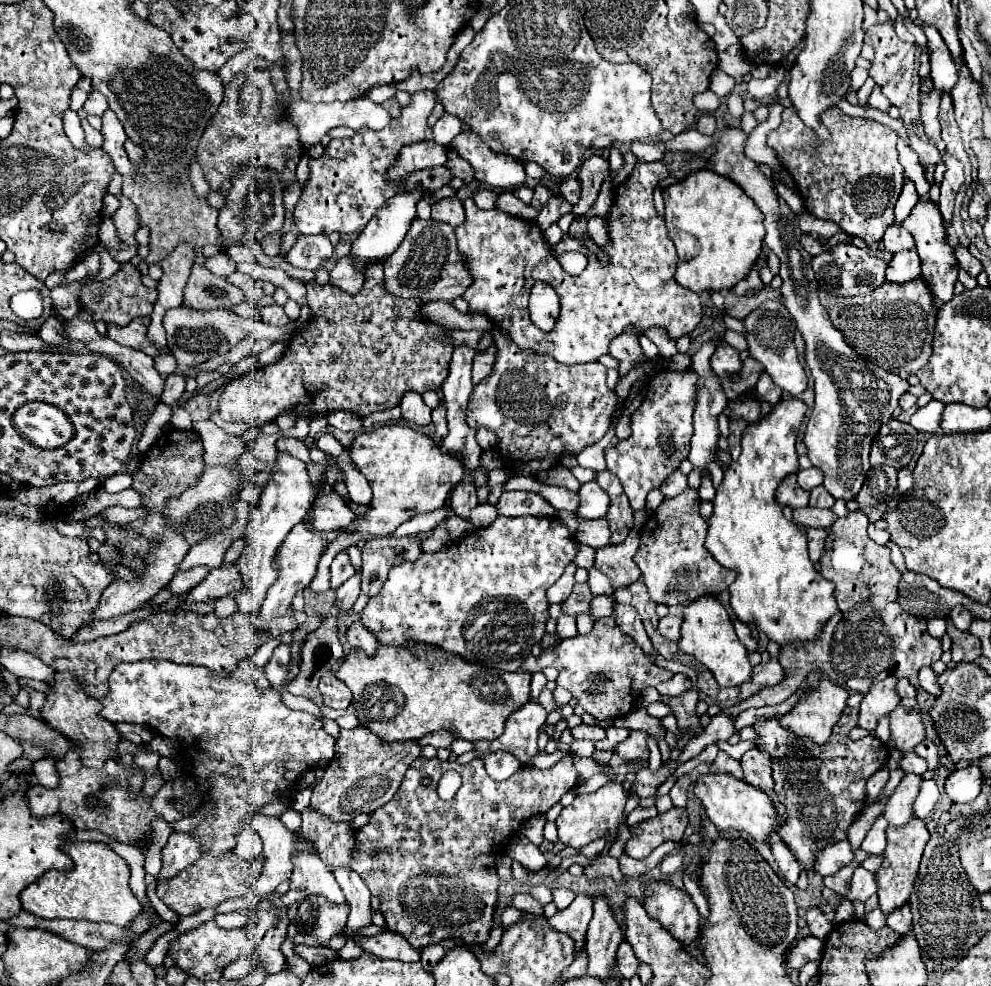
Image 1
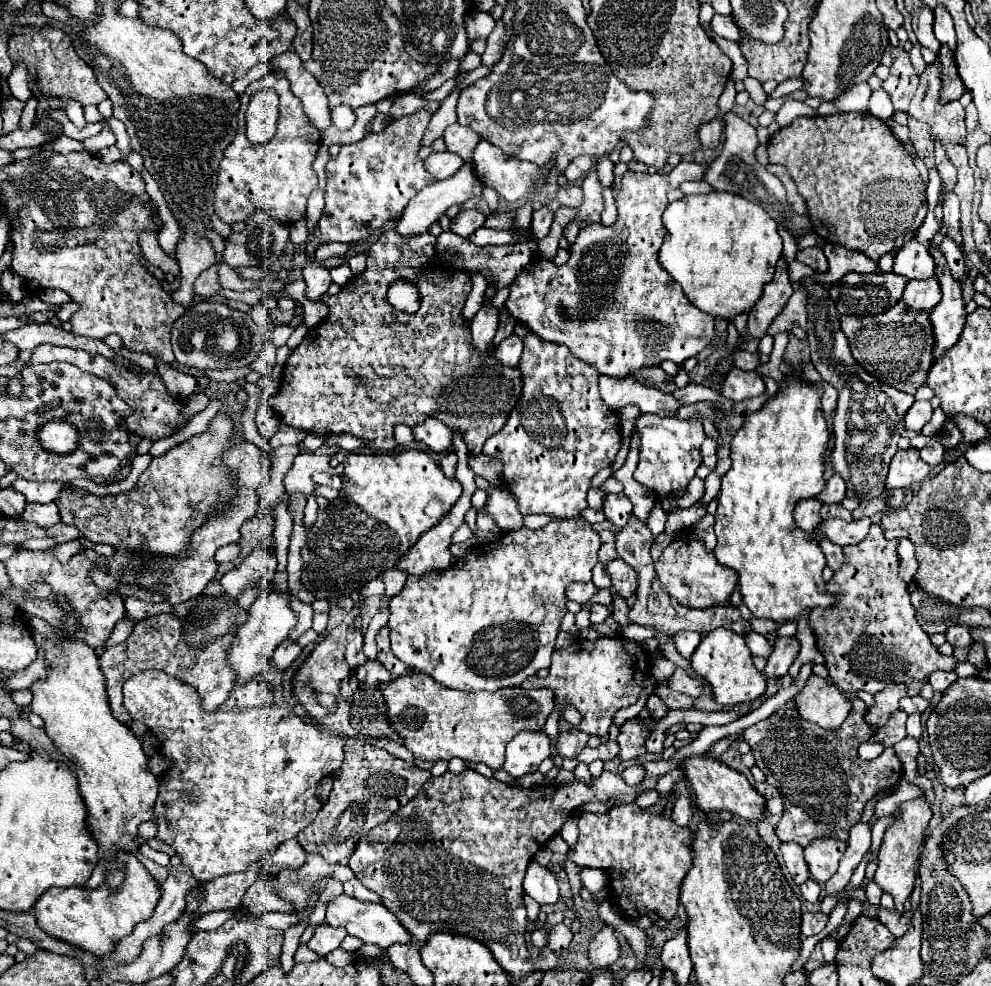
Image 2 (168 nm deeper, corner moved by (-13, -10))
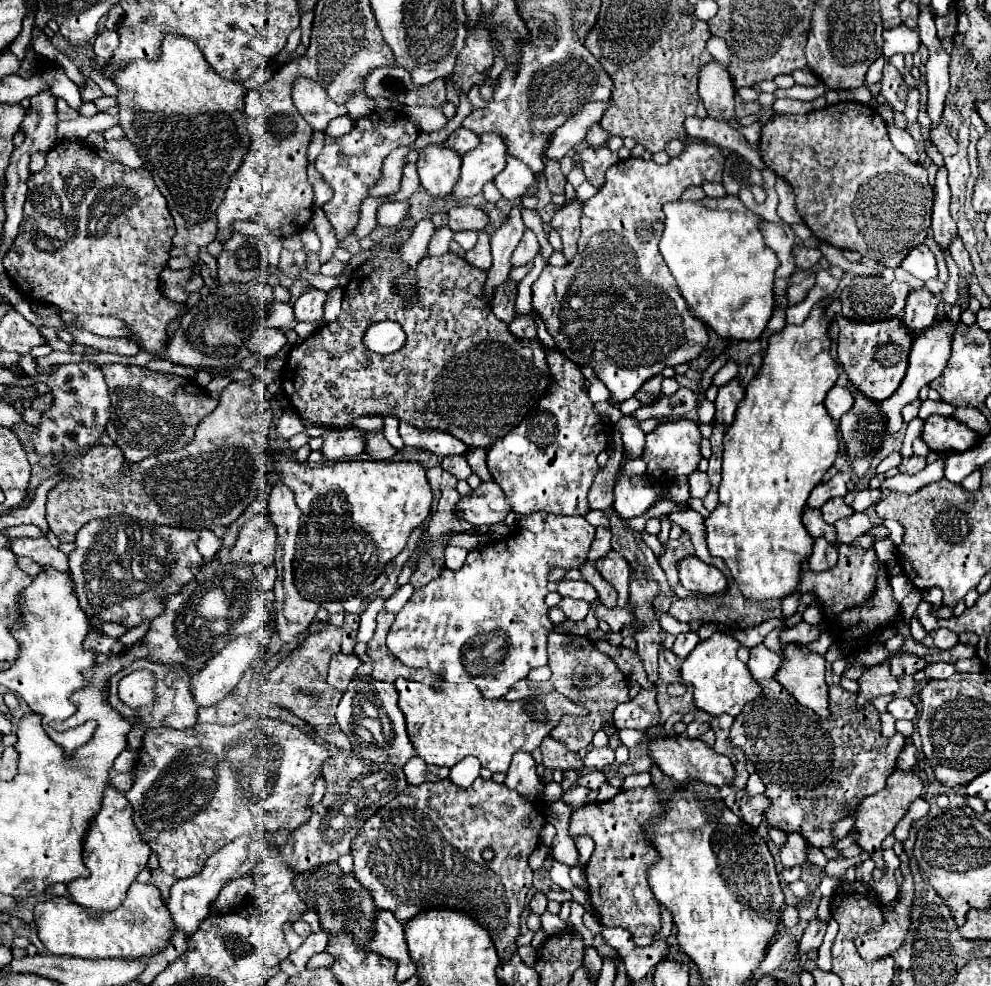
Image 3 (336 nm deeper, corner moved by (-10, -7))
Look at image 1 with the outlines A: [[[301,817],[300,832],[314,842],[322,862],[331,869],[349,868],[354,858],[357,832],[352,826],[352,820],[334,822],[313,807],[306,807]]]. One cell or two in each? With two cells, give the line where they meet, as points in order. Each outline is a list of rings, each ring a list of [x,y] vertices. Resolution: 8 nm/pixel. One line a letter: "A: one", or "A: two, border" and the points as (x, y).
A: one

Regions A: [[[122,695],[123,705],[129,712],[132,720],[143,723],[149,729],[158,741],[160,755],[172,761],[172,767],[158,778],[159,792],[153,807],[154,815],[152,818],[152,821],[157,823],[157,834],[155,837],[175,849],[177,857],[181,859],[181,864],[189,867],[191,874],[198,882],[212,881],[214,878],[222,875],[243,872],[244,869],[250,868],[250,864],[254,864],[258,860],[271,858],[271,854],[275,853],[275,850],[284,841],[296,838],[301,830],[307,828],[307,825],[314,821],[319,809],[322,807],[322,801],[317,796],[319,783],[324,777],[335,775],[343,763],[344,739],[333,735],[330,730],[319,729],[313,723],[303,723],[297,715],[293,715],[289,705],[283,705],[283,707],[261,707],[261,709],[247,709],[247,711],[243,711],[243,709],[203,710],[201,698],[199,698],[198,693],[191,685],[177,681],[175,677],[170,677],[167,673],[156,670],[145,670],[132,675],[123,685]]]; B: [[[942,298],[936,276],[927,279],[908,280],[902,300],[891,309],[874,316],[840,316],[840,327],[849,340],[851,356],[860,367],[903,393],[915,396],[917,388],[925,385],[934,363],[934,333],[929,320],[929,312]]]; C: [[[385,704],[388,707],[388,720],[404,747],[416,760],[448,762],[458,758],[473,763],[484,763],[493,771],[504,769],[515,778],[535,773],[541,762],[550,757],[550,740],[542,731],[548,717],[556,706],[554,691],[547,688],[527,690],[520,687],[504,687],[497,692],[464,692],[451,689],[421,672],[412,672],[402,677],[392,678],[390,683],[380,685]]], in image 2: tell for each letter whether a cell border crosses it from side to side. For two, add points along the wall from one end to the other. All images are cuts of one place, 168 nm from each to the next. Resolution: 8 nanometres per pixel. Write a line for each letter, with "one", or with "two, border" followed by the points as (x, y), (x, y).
A: one
B: two, border (901, 300), (915, 310), (925, 310), (928, 312)
C: two, border (541, 731), (522, 730), (519, 732), (505, 746), (502, 768)

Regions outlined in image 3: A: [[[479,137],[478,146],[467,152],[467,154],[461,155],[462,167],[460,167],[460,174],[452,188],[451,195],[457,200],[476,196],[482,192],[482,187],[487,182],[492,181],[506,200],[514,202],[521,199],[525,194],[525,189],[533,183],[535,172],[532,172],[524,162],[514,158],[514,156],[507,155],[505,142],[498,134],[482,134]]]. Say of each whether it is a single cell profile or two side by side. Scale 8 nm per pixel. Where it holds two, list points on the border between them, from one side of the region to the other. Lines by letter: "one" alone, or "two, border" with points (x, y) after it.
A: two, border (507, 155), (504, 158), (503, 168), (490, 180)

